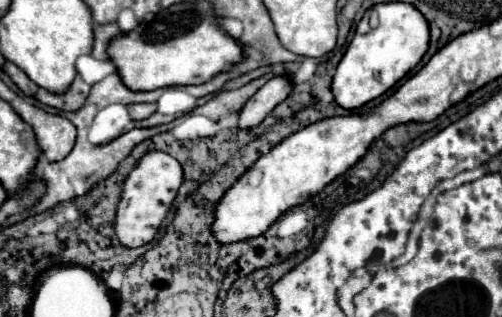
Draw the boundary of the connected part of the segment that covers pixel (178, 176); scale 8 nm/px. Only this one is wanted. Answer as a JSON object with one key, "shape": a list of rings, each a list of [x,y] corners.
{"shape":[[[147,151],[135,163],[131,173],[123,181],[123,191],[115,215],[115,235],[123,247],[141,247],[155,237],[181,183],[183,183],[183,169],[179,161],[169,153]]]}

